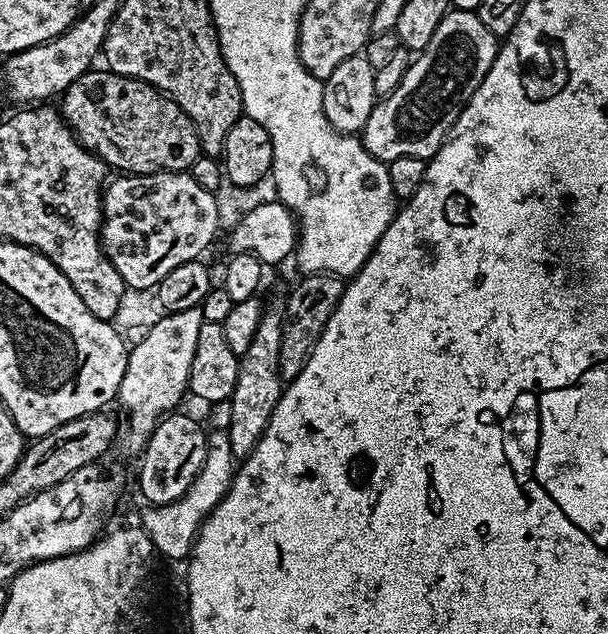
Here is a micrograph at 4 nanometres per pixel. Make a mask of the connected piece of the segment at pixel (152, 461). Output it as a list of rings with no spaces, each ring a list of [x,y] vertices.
[[[174,411],[162,417],[148,438],[143,450],[140,469],[140,491],[145,502],[165,505],[178,499],[198,475],[208,450],[208,433],[194,418]]]

